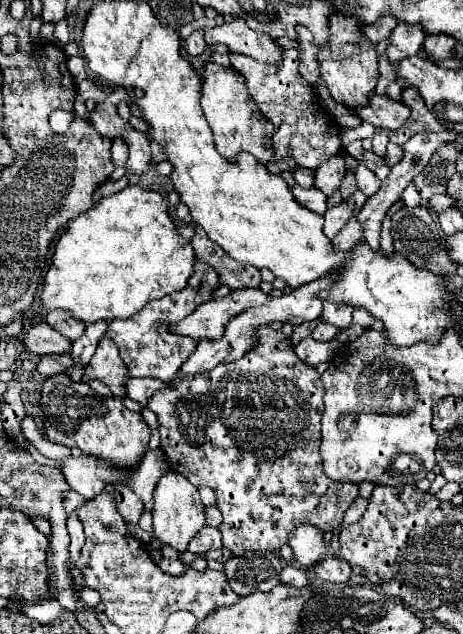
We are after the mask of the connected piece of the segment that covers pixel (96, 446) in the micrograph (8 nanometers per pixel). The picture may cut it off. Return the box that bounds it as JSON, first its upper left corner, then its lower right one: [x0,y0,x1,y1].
[41,372,151,466]

